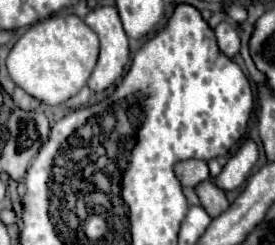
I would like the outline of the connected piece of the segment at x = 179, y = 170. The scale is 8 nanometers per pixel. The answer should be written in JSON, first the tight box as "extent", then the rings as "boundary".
{"extent":[173,160,209,188],"boundary":[[[183,160],[183,162],[177,162],[173,170],[181,186],[189,186],[189,188],[195,188],[199,182],[209,178],[207,162],[203,160]]]}

